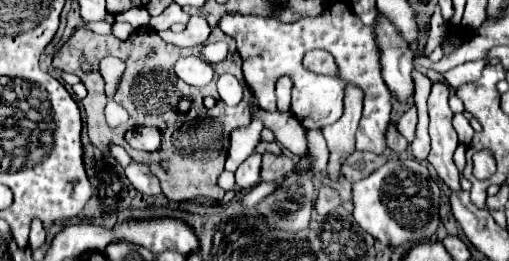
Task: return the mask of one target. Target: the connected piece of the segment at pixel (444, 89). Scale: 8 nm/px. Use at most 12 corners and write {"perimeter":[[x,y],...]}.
{"perimeter":[[434,82],[428,98],[432,150],[438,178],[460,192],[458,146],[448,108],[450,86]]}

